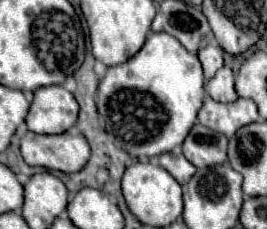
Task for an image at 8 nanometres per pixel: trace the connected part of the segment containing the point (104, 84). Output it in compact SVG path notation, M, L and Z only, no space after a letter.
M149 33L141 51L123 65L109 67L107 75L99 83L97 109L105 121L107 133L113 137L113 143L127 151L131 157L147 159L153 155L163 155L179 147L191 127L197 123L197 113L203 107L205 99L205 79L197 55L183 49L183 45L169 33Z

